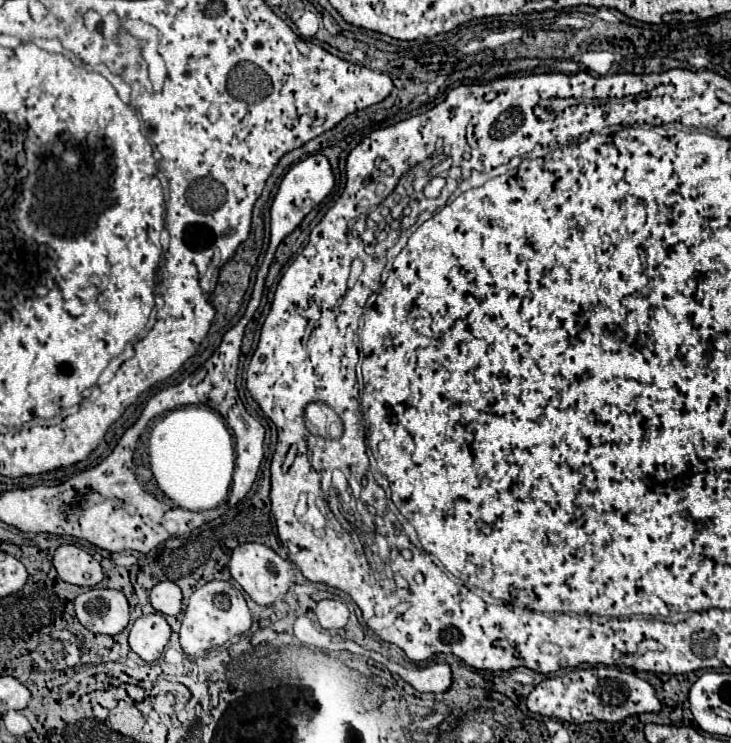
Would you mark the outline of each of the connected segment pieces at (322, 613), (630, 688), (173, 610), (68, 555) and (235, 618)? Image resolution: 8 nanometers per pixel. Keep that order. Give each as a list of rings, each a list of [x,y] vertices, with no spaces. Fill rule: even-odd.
[[[321,600],[317,604],[317,618],[325,630],[339,630],[349,620],[349,608],[337,600]]]
[[[593,666],[587,670],[573,670],[559,678],[543,680],[527,696],[527,708],[541,716],[559,718],[573,724],[585,722],[621,722],[635,714],[661,712],[661,702],[649,682],[631,672],[623,672],[615,666]]]
[[[171,580],[155,584],[151,590],[151,606],[165,616],[177,616],[181,612],[181,598],[179,586]]]
[[[63,544],[55,550],[53,566],[59,578],[69,584],[93,588],[103,580],[101,564],[91,554],[73,544]]]
[[[207,582],[205,586],[197,588],[185,608],[183,622],[181,622],[181,648],[185,654],[199,654],[211,650],[215,646],[223,646],[233,636],[239,636],[251,628],[251,612],[245,604],[245,598],[239,588],[231,582]]]

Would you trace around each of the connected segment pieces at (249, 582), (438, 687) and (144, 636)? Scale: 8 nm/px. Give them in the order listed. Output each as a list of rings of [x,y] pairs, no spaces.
[[[247,542],[247,544],[241,544],[233,550],[231,560],[229,560],[229,572],[257,604],[269,606],[281,594],[287,592],[287,588],[291,584],[291,578],[293,578],[293,564],[289,560],[283,560],[275,550],[271,550],[265,544]]]
[[[367,652],[367,656],[371,656],[377,662],[385,664],[391,672],[399,674],[405,682],[409,682],[419,692],[441,694],[441,692],[447,692],[451,688],[451,684],[453,684],[453,672],[451,672],[449,664],[431,664],[431,666],[425,666],[425,668],[413,668],[413,670],[409,670],[409,668],[403,668],[403,666],[387,660],[381,654]]]
[[[149,614],[137,618],[135,624],[131,626],[129,646],[145,662],[153,662],[167,646],[169,636],[171,636],[171,628],[167,620],[161,614]]]

